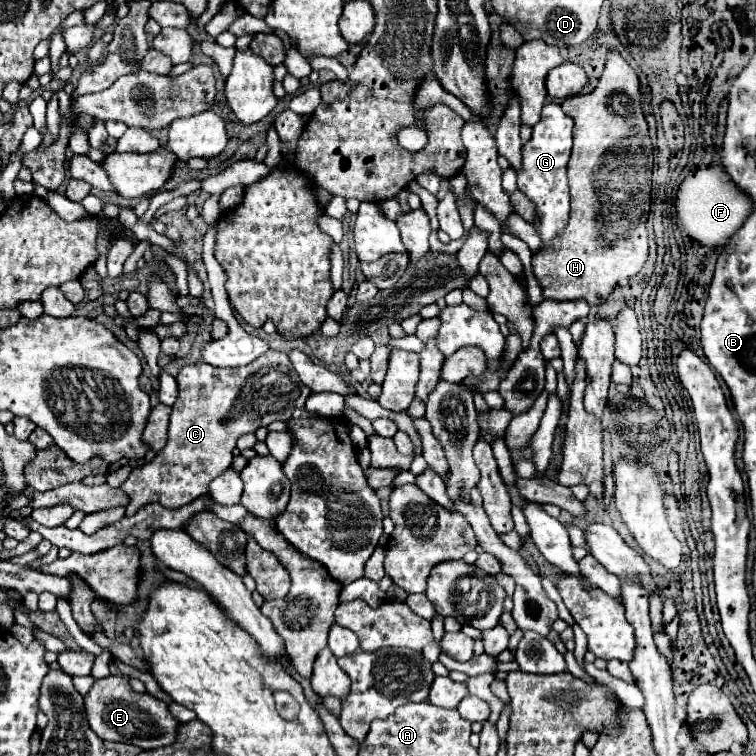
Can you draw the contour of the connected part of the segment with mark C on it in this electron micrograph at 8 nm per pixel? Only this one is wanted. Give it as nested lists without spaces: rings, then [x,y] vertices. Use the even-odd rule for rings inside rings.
[[[268,351],[266,355],[258,357],[254,363],[238,369],[218,369],[208,363],[194,363],[186,365],[178,375],[178,399],[172,407],[170,427],[168,427],[168,441],[162,451],[156,453],[154,459],[144,463],[142,467],[134,467],[128,479],[120,485],[120,489],[128,495],[130,505],[126,507],[128,515],[134,515],[142,505],[154,501],[164,507],[182,507],[194,501],[200,495],[208,493],[208,485],[214,477],[218,477],[226,467],[232,463],[232,449],[236,447],[236,439],[244,433],[254,433],[258,427],[266,427],[272,421],[290,421],[294,409],[304,407],[304,401],[312,393],[296,375],[292,363],[288,361],[286,353]],[[234,403],[246,403],[246,409],[232,415]]]

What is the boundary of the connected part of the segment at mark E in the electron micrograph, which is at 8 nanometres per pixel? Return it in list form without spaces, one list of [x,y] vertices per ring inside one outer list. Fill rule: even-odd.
[[[108,675],[98,679],[84,697],[86,715],[92,731],[104,741],[130,743],[140,749],[158,749],[174,743],[178,721],[168,713],[166,703],[148,693],[136,693],[130,689],[124,675]]]

